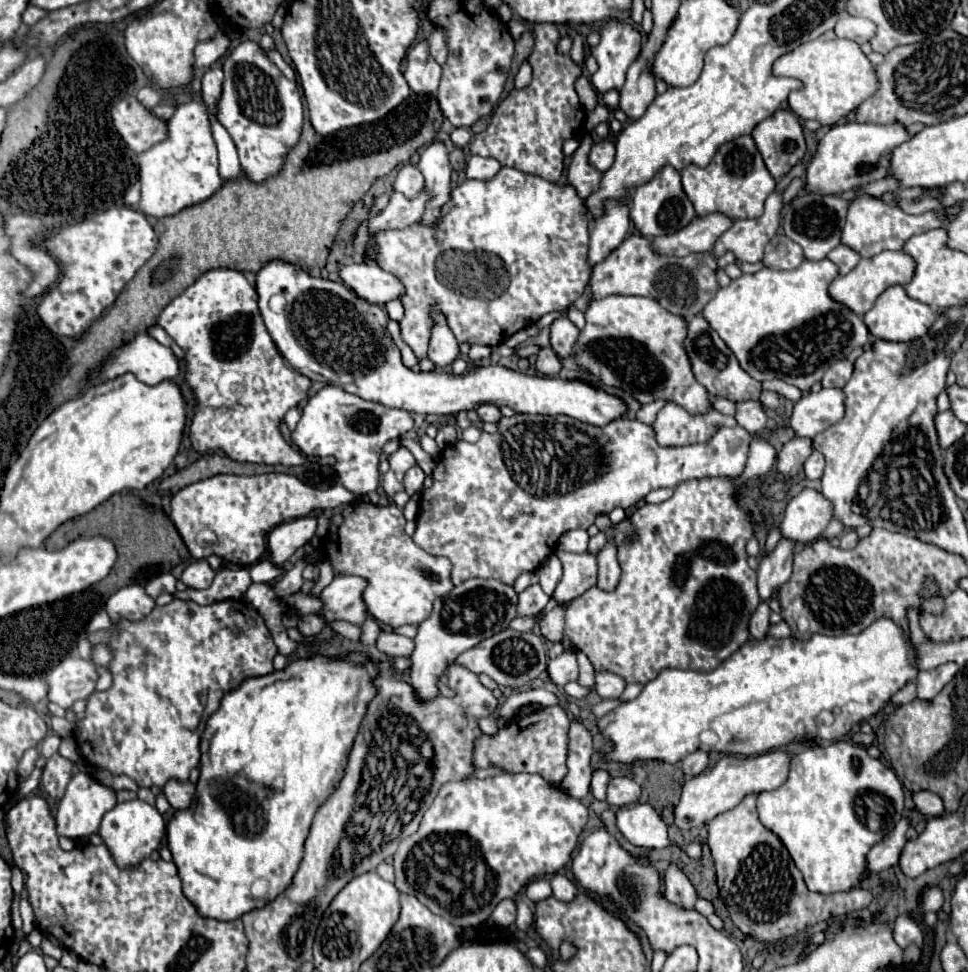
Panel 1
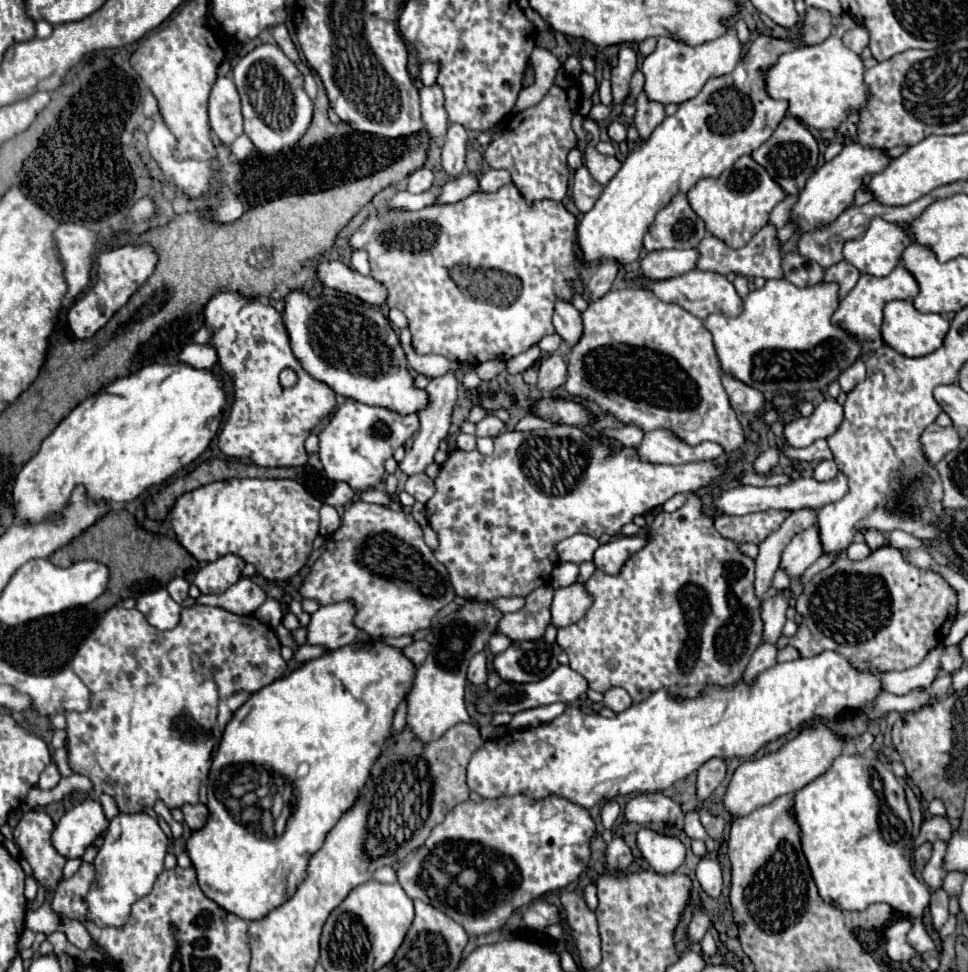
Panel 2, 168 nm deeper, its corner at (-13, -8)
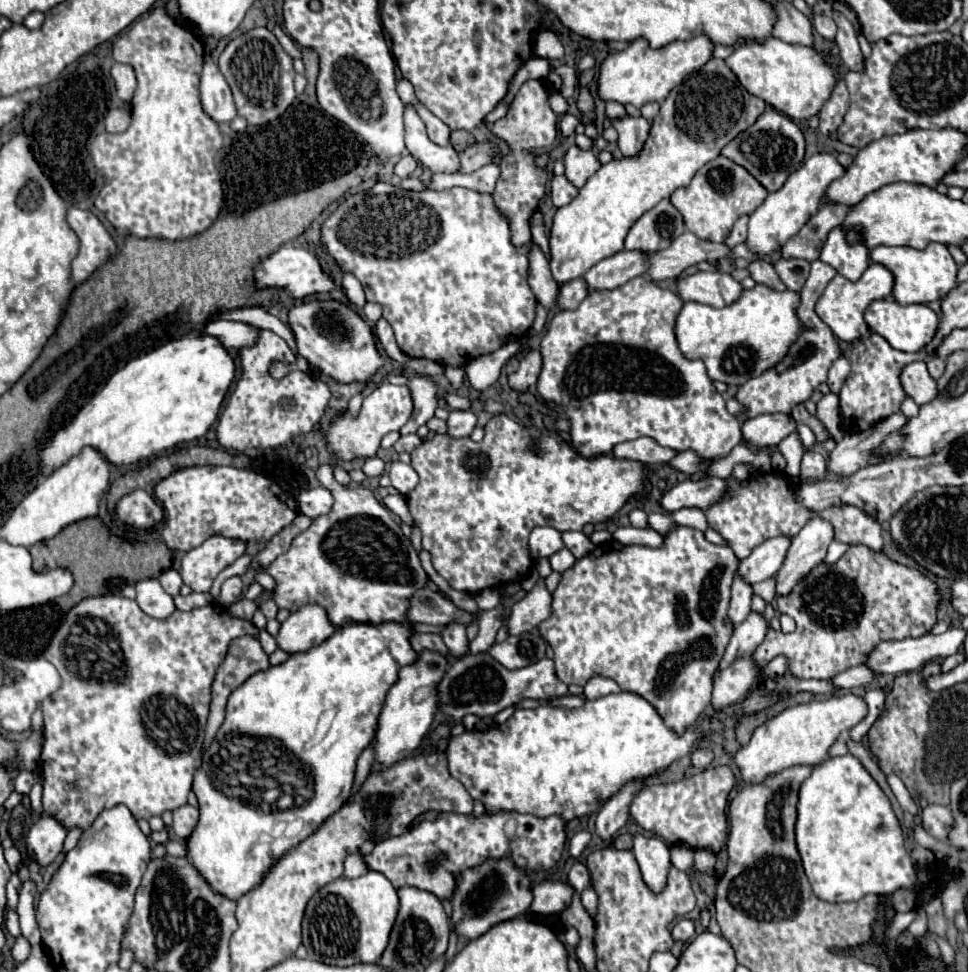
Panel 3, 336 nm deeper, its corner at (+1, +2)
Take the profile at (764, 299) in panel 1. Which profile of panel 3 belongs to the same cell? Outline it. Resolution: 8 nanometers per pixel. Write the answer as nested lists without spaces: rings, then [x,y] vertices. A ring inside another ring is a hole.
[[[756,284],[752,290],[744,290],[734,304],[720,310],[700,302],[686,302],[674,324],[678,348],[684,358],[704,360],[712,380],[740,386],[778,364],[786,356],[788,346],[796,342],[802,332],[796,316],[798,300],[800,296],[792,290],[776,292]]]

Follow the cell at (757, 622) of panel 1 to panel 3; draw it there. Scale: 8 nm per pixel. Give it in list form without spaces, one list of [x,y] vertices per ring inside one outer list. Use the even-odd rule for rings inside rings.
[[[752,656],[738,658],[732,666],[722,670],[714,678],[714,690],[712,690],[712,706],[714,708],[724,708],[738,698],[742,698],[748,688],[760,678],[758,668],[752,662]]]

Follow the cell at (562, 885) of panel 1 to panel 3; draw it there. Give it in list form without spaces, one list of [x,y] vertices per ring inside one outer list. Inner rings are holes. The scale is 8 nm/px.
[[[586,888],[586,890],[580,894],[580,900],[582,900],[586,912],[594,918],[594,916],[596,916],[596,908],[598,908],[598,894],[596,894],[592,888]]]

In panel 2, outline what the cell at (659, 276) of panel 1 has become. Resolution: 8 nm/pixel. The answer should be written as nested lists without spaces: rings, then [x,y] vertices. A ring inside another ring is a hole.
[[[698,268],[676,276],[676,278],[668,278],[668,280],[642,280],[642,288],[652,292],[656,298],[664,300],[664,302],[672,302],[678,304],[680,308],[684,308],[686,312],[694,314],[696,318],[704,320],[706,316],[714,314],[714,312],[722,312],[726,316],[738,316],[742,310],[742,298],[736,294],[732,282],[728,282],[726,276],[716,274],[716,272],[702,272]]]

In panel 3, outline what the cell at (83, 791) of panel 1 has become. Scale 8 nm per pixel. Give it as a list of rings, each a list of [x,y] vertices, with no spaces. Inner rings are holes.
[[[42,814],[26,832],[26,850],[34,862],[48,866],[60,852],[66,838],[66,828],[52,816]]]

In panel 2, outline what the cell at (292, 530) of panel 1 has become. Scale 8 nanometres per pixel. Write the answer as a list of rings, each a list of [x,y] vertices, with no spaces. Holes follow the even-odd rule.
[[[324,504],[320,510],[320,536],[332,534],[338,526],[340,526],[340,516],[338,516],[336,508]]]

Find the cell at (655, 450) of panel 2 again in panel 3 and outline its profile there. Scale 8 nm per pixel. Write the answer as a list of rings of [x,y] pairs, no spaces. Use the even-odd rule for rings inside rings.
[[[636,438],[636,440],[630,440],[630,442],[622,442],[622,444],[614,446],[612,454],[614,454],[616,458],[642,462],[642,464],[646,464],[646,466],[664,464],[664,462],[670,462],[670,460],[676,456],[674,450],[662,448],[662,446],[656,444],[652,438]]]

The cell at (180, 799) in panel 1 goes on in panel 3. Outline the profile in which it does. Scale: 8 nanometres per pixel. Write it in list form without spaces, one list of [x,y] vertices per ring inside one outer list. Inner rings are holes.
[[[186,804],[186,806],[180,806],[178,810],[174,810],[172,830],[174,830],[174,834],[178,838],[188,840],[192,836],[192,832],[194,832],[196,824],[198,824],[198,810],[194,806]]]

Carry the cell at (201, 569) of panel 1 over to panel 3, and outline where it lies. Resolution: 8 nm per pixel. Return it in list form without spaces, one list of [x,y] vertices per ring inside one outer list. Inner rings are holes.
[[[210,536],[182,558],[180,576],[194,592],[208,592],[214,578],[246,552],[246,542],[224,536]]]

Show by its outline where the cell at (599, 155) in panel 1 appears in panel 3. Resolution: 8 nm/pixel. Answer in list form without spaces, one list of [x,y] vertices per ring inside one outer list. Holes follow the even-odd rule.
[[[570,146],[564,156],[564,166],[566,166],[566,178],[576,188],[582,188],[586,180],[600,168],[600,162],[592,150],[584,152],[578,146]]]

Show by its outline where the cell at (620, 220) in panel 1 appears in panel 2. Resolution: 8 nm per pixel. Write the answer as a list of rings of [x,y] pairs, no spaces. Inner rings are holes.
[[[600,260],[598,262],[594,276],[590,278],[590,282],[586,286],[590,300],[598,300],[600,296],[604,296],[610,290],[610,286],[618,274],[618,268],[620,266],[616,260]]]

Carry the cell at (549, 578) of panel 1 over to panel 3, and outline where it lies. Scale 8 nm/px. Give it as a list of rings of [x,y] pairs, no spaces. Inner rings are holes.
[[[562,548],[562,550],[558,550],[556,554],[552,554],[550,556],[550,564],[552,564],[552,570],[556,570],[556,572],[564,572],[564,570],[568,570],[572,564],[574,564],[574,556],[570,554],[570,550],[566,550],[566,548]]]

